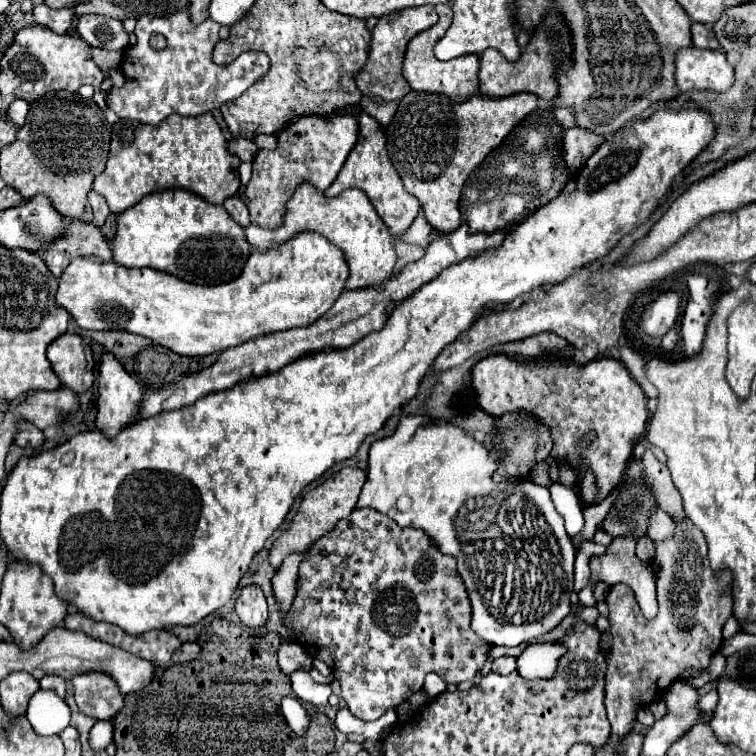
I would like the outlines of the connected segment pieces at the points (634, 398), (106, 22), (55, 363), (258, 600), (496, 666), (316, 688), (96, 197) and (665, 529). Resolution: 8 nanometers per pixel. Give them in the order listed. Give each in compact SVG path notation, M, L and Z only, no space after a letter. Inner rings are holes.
M496 354L496 356L488 356L480 360L472 368L472 388L476 390L480 408L488 412L490 416L498 418L504 412L524 410L536 416L538 422L548 426L552 442L554 442L550 456L556 462L574 468L576 472L592 470L594 484L598 488L594 504L600 504L620 484L620 480L624 478L626 464L632 458L634 444L646 434L646 422L648 422L646 396L642 388L638 386L638 382L628 372L628 368L620 360L614 360L614 358L598 358L580 366L574 362L536 362L536 364L526 362L524 364L524 362L510 360L508 356ZM592 432L596 432L596 438L590 440L590 446L580 448L576 442L580 442L582 438L590 438Z
M98 14L80 16L78 32L94 48L122 50L128 44L128 34L124 32L122 22L110 16L98 16Z
M62 334L48 348L52 370L62 386L76 394L84 394L94 384L94 358L90 344L78 334Z
M256 584L242 588L240 598L236 600L236 614L240 622L252 630L264 626L268 620L268 606L262 590Z
M504 656L504 658L496 658L494 662L492 662L492 672L498 672L498 674L510 674L510 672L514 672L514 660L516 658L508 658L508 656Z
M304 668L294 670L290 674L290 680L292 680L292 690L300 700L310 702L314 706L328 706L328 696L332 694L330 686L314 682L308 670Z
M90 190L90 194L88 194L88 202L90 202L92 210L94 210L94 220L92 220L92 222L94 222L96 226L102 226L102 224L106 222L108 214L110 214L110 208L108 208L106 200L104 200L100 194L96 194L94 190Z
M656 506L648 520L648 536L652 540L666 540L672 534L674 534L674 520L660 506Z

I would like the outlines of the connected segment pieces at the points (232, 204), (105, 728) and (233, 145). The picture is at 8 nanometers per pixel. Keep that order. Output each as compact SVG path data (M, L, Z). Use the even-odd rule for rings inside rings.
M234 194L234 196L226 198L226 200L224 200L224 208L228 210L228 214L230 214L242 228L248 228L248 226L250 226L248 206L242 202L240 194Z
M96 722L90 730L90 746L94 752L104 750L112 742L112 722Z
M234 138L228 141L229 150L236 154L242 162L252 162L258 152L256 144L246 138Z

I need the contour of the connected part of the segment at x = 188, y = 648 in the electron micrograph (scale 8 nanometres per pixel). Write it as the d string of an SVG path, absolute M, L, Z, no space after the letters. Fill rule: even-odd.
M184 642L184 644L180 646L180 650L176 650L176 652L172 654L172 662L184 664L184 662L194 660L196 654L198 654L198 644L194 644L194 642Z

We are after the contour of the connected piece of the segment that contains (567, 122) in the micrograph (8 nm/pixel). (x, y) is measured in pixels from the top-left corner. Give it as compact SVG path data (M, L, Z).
M556 108L554 110L554 120L562 128L572 128L576 124L574 116L572 116L572 110L566 110L566 108Z

